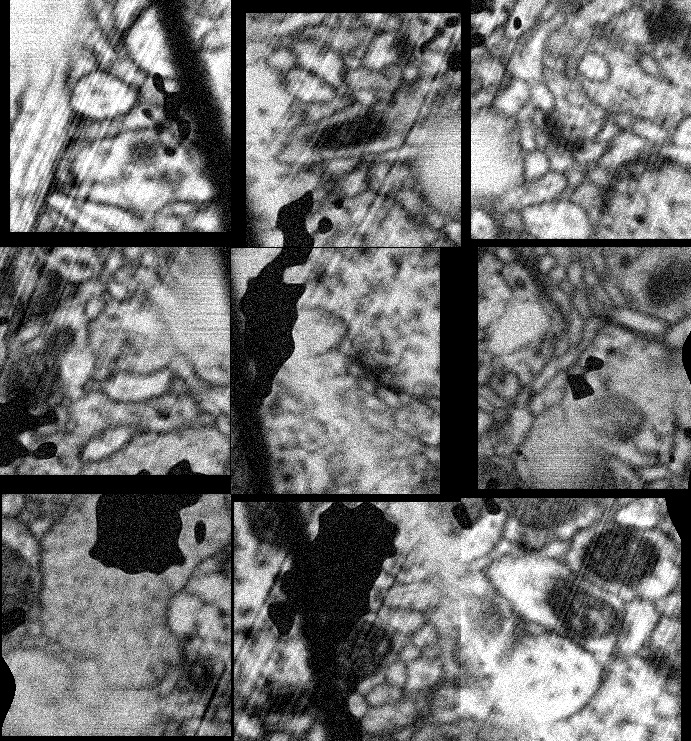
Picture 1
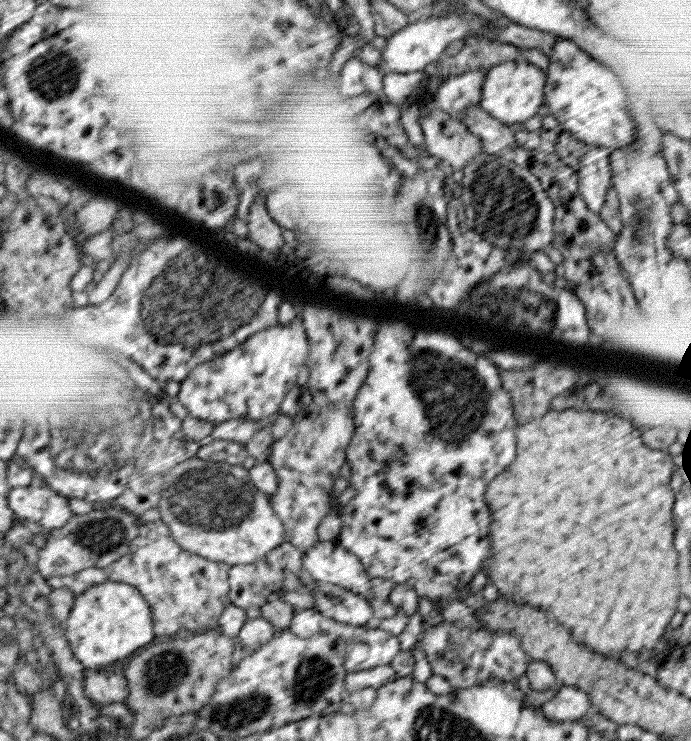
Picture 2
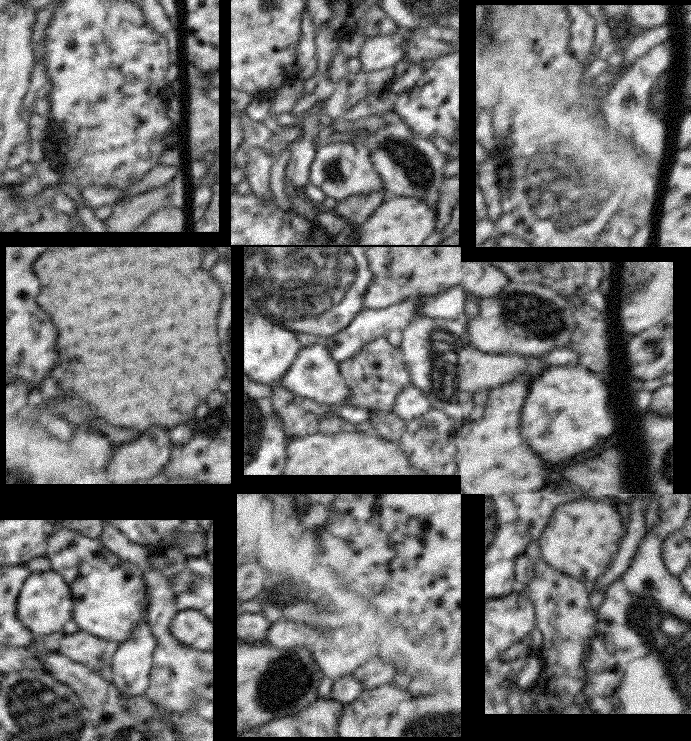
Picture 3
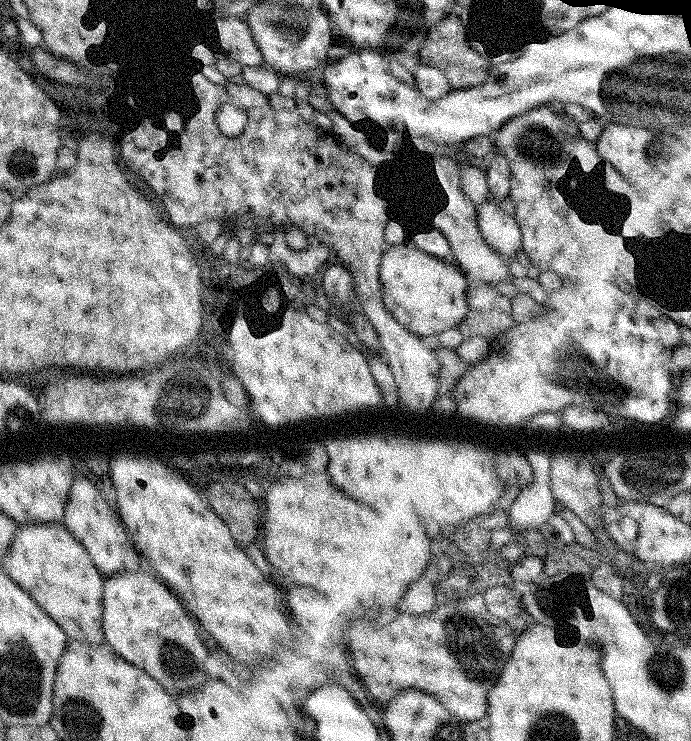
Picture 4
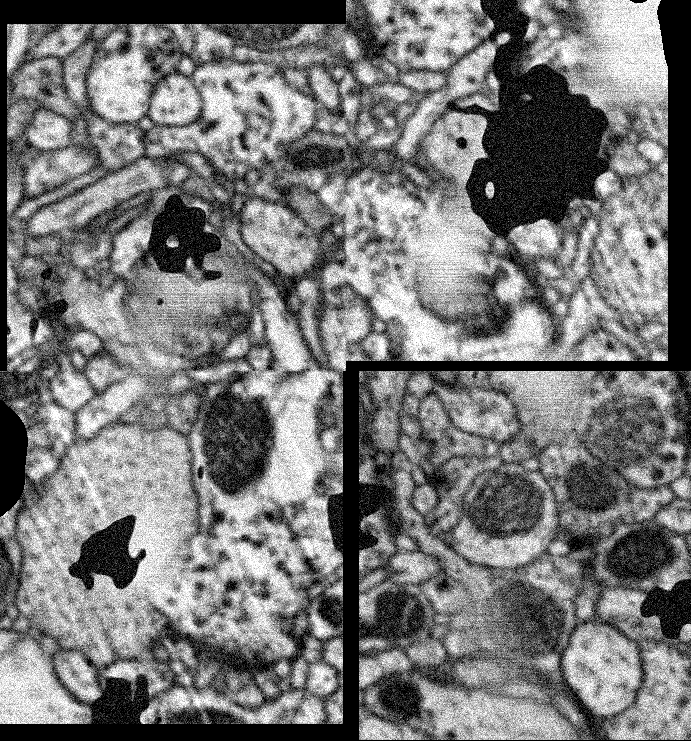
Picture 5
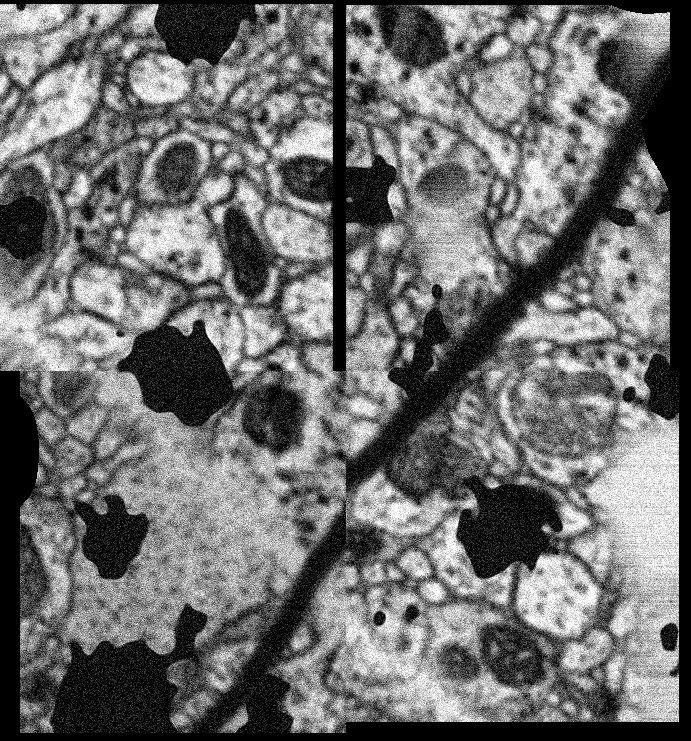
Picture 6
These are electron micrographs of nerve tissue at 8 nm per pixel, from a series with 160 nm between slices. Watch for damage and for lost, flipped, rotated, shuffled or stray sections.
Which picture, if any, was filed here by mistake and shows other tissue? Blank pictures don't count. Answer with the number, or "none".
4

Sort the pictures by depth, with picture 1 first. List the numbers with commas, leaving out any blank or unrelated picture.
1, 5, 3, 2, 6

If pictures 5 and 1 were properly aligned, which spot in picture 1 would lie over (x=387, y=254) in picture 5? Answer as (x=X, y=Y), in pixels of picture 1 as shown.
(x=354, y=261)

